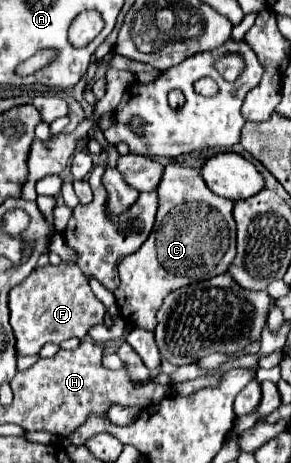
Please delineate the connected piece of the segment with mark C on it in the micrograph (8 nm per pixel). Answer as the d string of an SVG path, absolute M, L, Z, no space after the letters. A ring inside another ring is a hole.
M167 165L157 185L157 195L159 211L155 227L139 251L119 263L121 283L113 291L121 317L129 325L149 331L155 329L155 313L169 291L225 273L235 259L233 203L215 195L199 171L183 165Z

